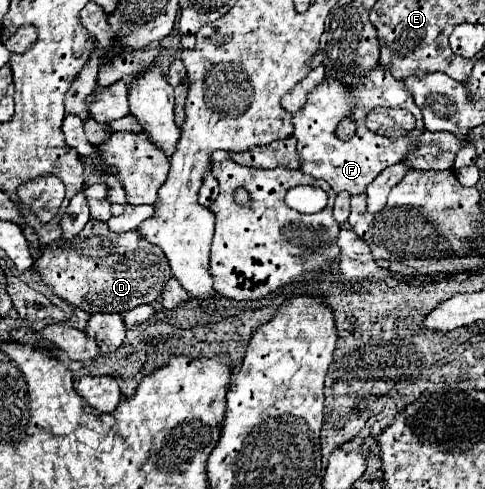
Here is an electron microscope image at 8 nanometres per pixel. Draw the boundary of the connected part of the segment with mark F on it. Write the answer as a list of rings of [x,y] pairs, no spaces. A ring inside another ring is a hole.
[[[377,65],[371,71],[363,73],[363,79],[357,87],[343,85],[343,83],[335,81],[331,75],[325,75],[325,79],[307,95],[305,107],[293,115],[293,127],[295,127],[293,137],[297,139],[297,155],[303,163],[301,171],[313,175],[315,179],[325,179],[335,193],[341,193],[341,191],[347,191],[351,195],[365,193],[367,185],[383,169],[405,159],[405,151],[409,151],[409,147],[413,147],[413,137],[409,137],[409,135],[385,139],[365,127],[365,117],[371,109],[375,109],[379,105],[391,107],[391,103],[395,103],[395,107],[403,107],[413,113],[415,127],[411,133],[421,135],[421,131],[425,129],[423,119],[421,119],[421,109],[415,105],[405,83],[397,81],[393,75],[389,75],[389,71],[385,71],[385,67]],[[345,117],[353,119],[353,123],[357,123],[357,131],[349,141],[339,141],[335,137],[335,129],[337,129],[337,123]]]

